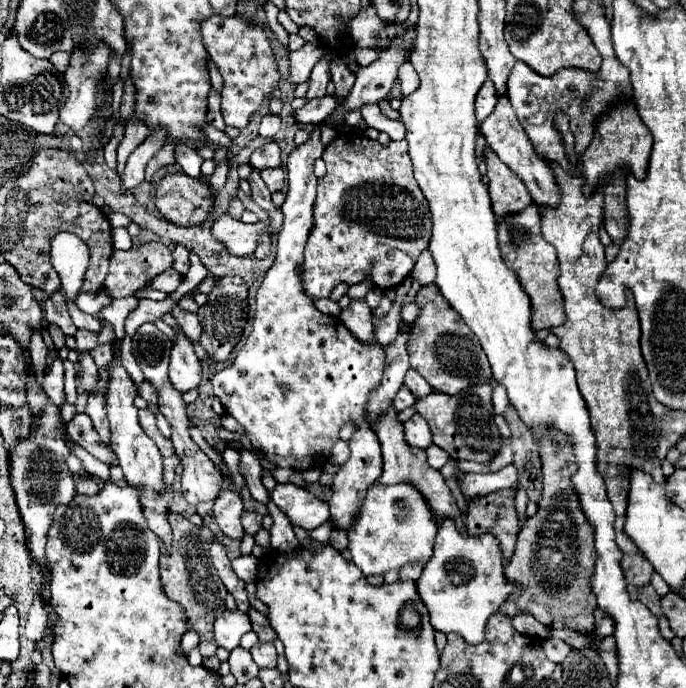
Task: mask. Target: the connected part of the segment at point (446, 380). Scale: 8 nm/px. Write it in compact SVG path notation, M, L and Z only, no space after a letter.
M435 284L421 286L415 296L415 304L419 304L419 316L411 324L407 350L411 358L411 368L417 370L437 392L455 396L457 392L487 384L493 380L493 372L489 368L489 360L469 326L463 324L459 312L451 308L451 304L441 296Z

